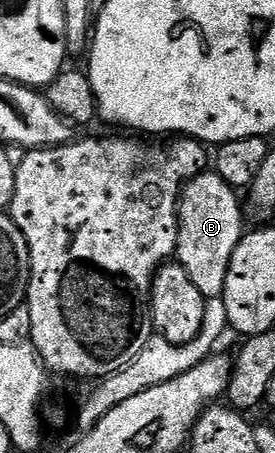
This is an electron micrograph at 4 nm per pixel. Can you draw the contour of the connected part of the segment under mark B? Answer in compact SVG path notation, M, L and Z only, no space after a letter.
M207 170L199 172L198 175L185 181L180 192L178 202L178 251L176 253L177 263L192 278L196 290L205 296L207 300L221 296L224 290L224 278L228 278L228 262L232 262L232 253L244 234L242 228L242 204L238 201L239 193L224 178L220 178L217 172Z

